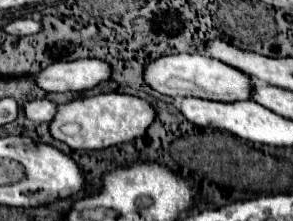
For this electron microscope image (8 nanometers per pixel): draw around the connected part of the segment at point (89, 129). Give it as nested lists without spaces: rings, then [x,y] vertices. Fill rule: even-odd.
[[[97,94],[57,106],[57,114],[51,122],[51,134],[73,150],[101,150],[143,136],[155,120],[155,106],[143,98],[129,94]]]

